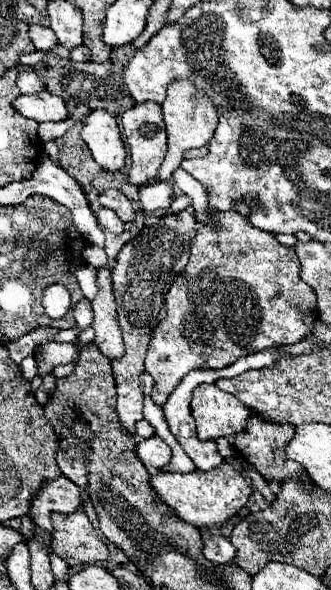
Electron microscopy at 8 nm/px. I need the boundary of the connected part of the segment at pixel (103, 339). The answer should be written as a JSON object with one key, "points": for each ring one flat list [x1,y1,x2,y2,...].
{"points":[[109,270,97,272,97,284,101,288,99,296,91,302,93,304,93,330,95,330,95,344,107,358,121,358,123,354,123,336,117,322,115,312,115,298,111,296,111,274]]}

